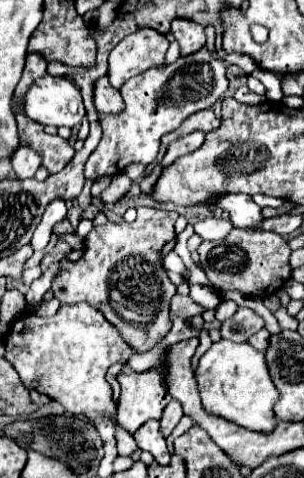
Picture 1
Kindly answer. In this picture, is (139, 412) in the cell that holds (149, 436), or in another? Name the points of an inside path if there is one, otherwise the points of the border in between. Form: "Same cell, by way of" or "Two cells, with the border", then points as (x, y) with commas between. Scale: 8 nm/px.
Two cells, with the border (133, 434), (135, 434), (135, 431), (137, 431), (139, 427), (144, 426), (146, 422), (149, 422), (150, 420), (160, 420)

